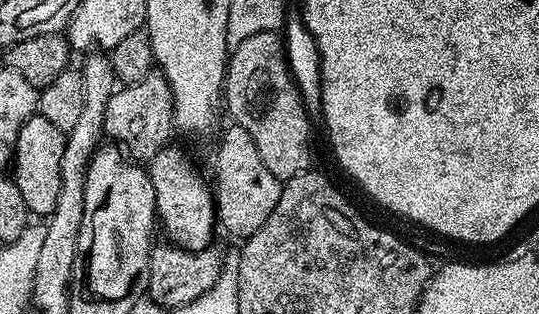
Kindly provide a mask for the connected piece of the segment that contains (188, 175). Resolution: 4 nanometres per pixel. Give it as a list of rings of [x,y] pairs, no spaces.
[[[165,146],[154,158],[149,159],[147,174],[152,180],[155,215],[166,230],[173,245],[179,246],[188,251],[202,251],[211,245],[211,238],[214,230],[216,231],[216,207],[214,204],[213,193],[209,185],[202,180],[196,172],[193,164],[173,146]]]

